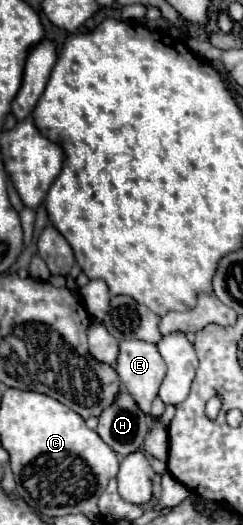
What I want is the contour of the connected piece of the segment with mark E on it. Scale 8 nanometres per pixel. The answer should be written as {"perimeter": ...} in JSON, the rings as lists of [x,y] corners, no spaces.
{"perimeter":[[[122,340],[114,370],[120,376],[122,388],[134,396],[146,414],[150,414],[152,400],[156,398],[158,386],[166,374],[166,364],[156,344],[144,340]]]}

